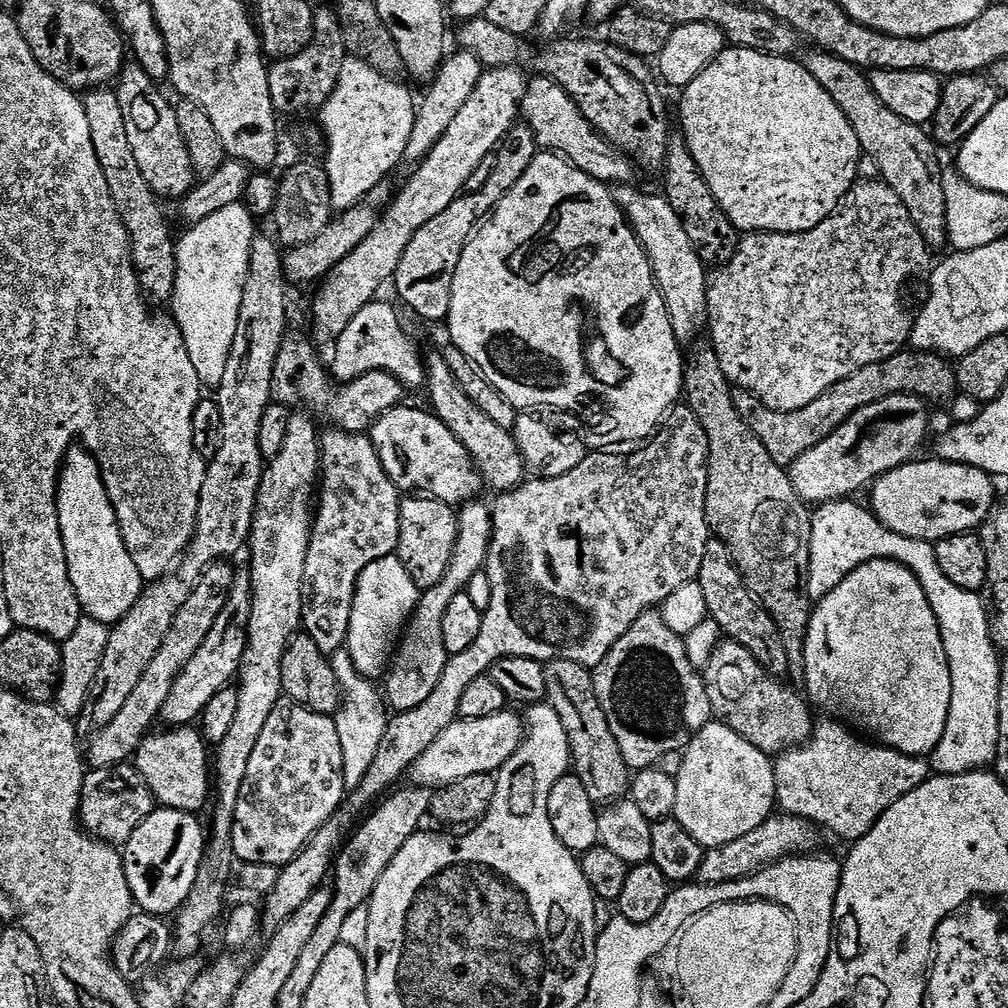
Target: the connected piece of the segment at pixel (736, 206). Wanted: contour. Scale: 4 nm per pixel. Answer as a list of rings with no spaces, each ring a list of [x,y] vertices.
[[[728,46],[722,54],[718,54],[718,58],[714,58],[714,62],[710,62],[710,66],[706,66],[706,70],[702,70],[702,74],[698,74],[698,78],[694,78],[694,82],[690,82],[690,86],[682,90],[681,96],[684,96],[680,100],[680,128],[684,131],[682,139],[687,144],[690,154],[694,154],[694,162],[698,162],[698,170],[702,170],[702,178],[710,182],[710,190],[714,190],[718,206],[722,206],[732,225],[739,228],[741,233],[814,230],[814,226],[832,216],[840,207],[845,194],[851,192],[853,184],[857,183],[862,163],[858,134],[854,134],[854,126],[846,122],[846,114],[838,110],[834,98],[830,98],[830,94],[826,94],[826,90],[818,86],[814,74],[810,74],[810,70],[806,70],[799,59],[771,56],[758,50]]]

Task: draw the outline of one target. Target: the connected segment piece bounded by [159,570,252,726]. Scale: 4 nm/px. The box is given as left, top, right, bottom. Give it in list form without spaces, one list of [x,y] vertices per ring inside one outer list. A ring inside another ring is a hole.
[[[247,571],[236,572],[234,586],[230,586],[230,599],[222,606],[222,614],[218,614],[218,622],[214,622],[214,630],[206,634],[206,642],[198,646],[198,654],[186,662],[182,674],[174,678],[174,686],[170,686],[170,694],[160,710],[161,721],[168,726],[188,726],[206,710],[206,702],[218,694],[218,690],[229,687],[237,679],[242,662],[242,654],[248,637],[248,623],[252,609],[252,578]]]

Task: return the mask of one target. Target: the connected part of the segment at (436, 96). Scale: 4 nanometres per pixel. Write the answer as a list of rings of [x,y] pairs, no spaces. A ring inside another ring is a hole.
[[[456,50],[453,56],[451,53],[445,59],[444,63],[440,65],[439,72],[427,85],[429,88],[428,93],[424,96],[424,101],[422,99],[419,101],[414,118],[414,130],[410,130],[410,142],[406,146],[404,155],[407,163],[410,162],[410,165],[416,166],[427,158],[430,150],[434,150],[438,138],[442,138],[442,134],[446,134],[446,129],[450,126],[450,122],[454,122],[458,110],[462,110],[462,106],[470,98],[470,94],[474,94],[474,86],[478,86],[480,75],[484,71],[486,69],[478,62],[478,58],[474,58],[474,54],[463,50]]]

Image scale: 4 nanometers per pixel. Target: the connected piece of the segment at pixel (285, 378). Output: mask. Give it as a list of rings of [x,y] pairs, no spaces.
[[[296,328],[284,336],[274,362],[274,378],[271,382],[273,403],[297,407],[304,394],[307,411],[313,415],[324,415],[331,427],[352,435],[367,433],[376,419],[397,407],[406,395],[404,385],[399,384],[389,372],[374,371],[360,375],[353,380],[338,385],[324,368],[307,338]]]

